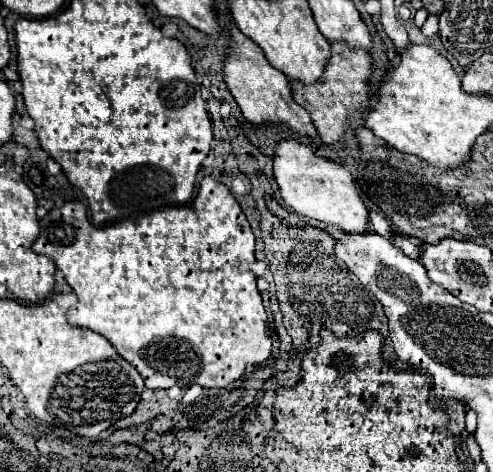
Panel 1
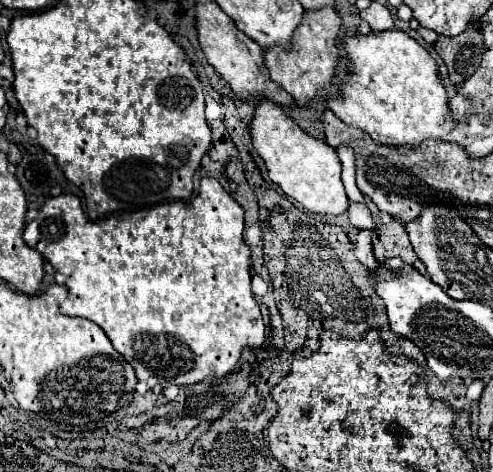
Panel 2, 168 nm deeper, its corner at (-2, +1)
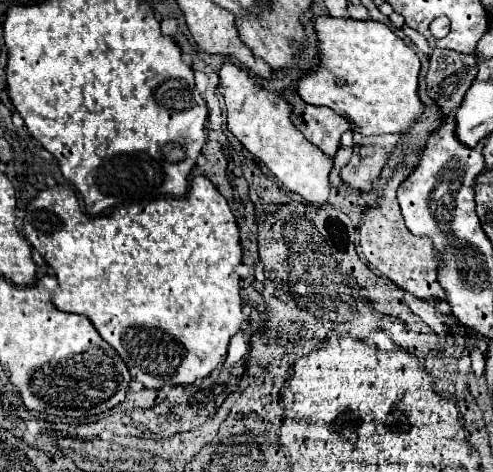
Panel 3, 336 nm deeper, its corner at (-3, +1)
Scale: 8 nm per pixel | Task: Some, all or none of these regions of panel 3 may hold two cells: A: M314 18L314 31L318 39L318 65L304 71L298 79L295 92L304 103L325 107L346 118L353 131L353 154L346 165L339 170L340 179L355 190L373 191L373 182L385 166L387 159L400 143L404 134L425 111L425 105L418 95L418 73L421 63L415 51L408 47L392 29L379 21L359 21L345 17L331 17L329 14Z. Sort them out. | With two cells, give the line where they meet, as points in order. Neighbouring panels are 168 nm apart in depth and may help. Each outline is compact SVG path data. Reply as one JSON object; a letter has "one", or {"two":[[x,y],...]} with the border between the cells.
{"A":{"two":[[353,132],[365,135],[385,133],[399,133],[401,135]]}}

